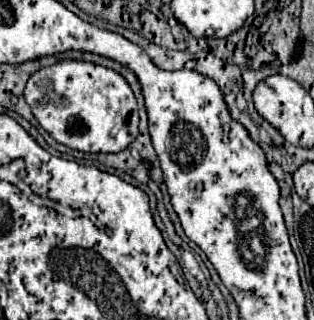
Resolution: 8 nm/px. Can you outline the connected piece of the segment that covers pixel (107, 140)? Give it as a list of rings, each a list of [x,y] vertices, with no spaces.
[[[60,60],[52,66],[36,70],[24,88],[24,100],[40,126],[60,144],[80,152],[122,152],[138,136],[138,106],[130,84],[114,70],[84,62],[84,60]]]

